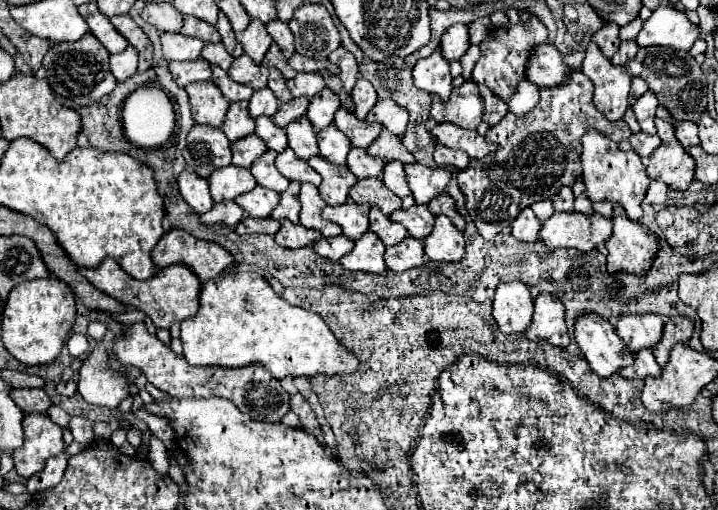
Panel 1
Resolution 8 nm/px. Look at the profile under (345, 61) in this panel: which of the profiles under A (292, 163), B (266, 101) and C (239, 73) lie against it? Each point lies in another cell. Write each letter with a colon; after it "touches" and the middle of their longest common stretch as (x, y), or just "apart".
A: apart
B: apart
C: apart

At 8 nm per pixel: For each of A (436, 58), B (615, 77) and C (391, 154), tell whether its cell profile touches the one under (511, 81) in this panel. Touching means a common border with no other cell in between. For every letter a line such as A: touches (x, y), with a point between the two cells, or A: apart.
A: apart
B: apart
C: apart

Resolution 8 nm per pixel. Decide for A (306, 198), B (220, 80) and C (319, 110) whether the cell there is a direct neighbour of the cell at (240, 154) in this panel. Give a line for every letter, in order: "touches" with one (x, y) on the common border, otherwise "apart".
A: apart
B: apart
C: apart

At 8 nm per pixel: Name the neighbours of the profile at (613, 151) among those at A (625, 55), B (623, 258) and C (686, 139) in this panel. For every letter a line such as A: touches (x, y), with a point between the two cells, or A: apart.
A: apart
B: touches (625, 212)
C: apart

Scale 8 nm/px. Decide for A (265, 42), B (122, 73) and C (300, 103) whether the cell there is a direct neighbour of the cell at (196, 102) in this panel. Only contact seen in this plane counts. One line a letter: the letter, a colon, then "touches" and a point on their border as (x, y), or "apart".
A: apart
B: apart
C: apart

